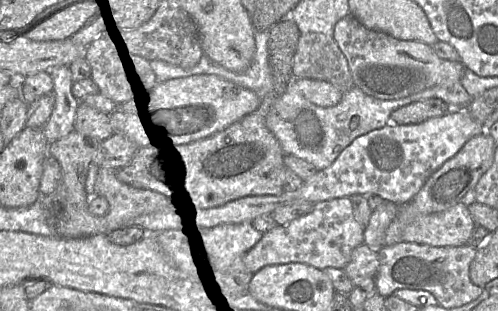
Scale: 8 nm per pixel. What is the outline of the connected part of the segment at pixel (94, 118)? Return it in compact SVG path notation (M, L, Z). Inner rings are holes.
M79 104L73 123L74 130L94 145L103 142L112 135L107 115L95 109Z

